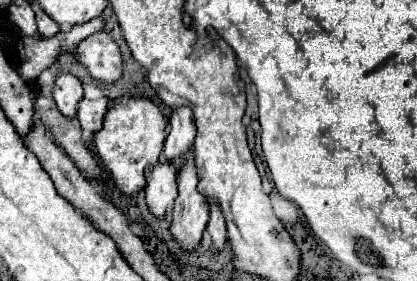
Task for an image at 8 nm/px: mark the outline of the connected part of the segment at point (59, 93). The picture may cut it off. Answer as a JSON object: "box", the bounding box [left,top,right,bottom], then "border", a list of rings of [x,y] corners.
{"box":[52,74,84,116],"border":[[[72,74],[56,76],[52,98],[64,116],[76,116],[76,106],[78,106],[78,100],[82,100],[82,96],[84,96],[84,90],[76,76]]]}

